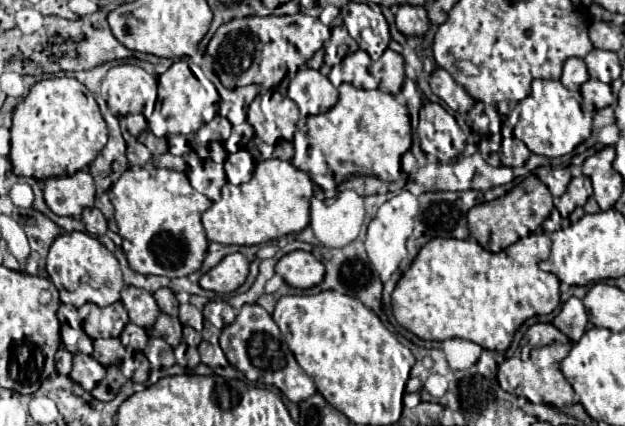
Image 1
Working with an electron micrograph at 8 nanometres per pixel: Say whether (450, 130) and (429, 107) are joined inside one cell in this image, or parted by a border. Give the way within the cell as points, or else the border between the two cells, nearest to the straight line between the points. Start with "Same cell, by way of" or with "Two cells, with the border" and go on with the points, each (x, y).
Same cell, by way of (450, 126)

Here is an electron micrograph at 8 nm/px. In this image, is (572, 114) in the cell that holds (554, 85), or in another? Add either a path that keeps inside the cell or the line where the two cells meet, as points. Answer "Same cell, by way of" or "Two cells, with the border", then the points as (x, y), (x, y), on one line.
Same cell, by way of (559, 110)

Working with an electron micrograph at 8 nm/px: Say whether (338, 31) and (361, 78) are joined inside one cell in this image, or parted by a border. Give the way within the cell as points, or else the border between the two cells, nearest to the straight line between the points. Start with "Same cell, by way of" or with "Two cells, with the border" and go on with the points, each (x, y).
Two cells, with the border (328, 69), (340, 64), (343, 58), (347, 56), (347, 54), (352, 54), (353, 52), (356, 52), (359, 49)

